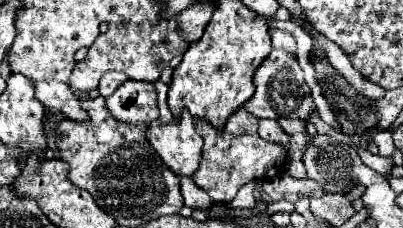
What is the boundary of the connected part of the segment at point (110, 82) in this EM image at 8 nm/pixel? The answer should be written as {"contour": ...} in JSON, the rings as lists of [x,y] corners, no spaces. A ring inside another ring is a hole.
{"contour":[[[110,71],[110,73],[106,73],[106,75],[100,79],[100,87],[98,87],[100,95],[102,95],[102,97],[112,95],[126,79],[128,79],[128,75],[124,75],[124,73],[120,73],[120,71]]]}

